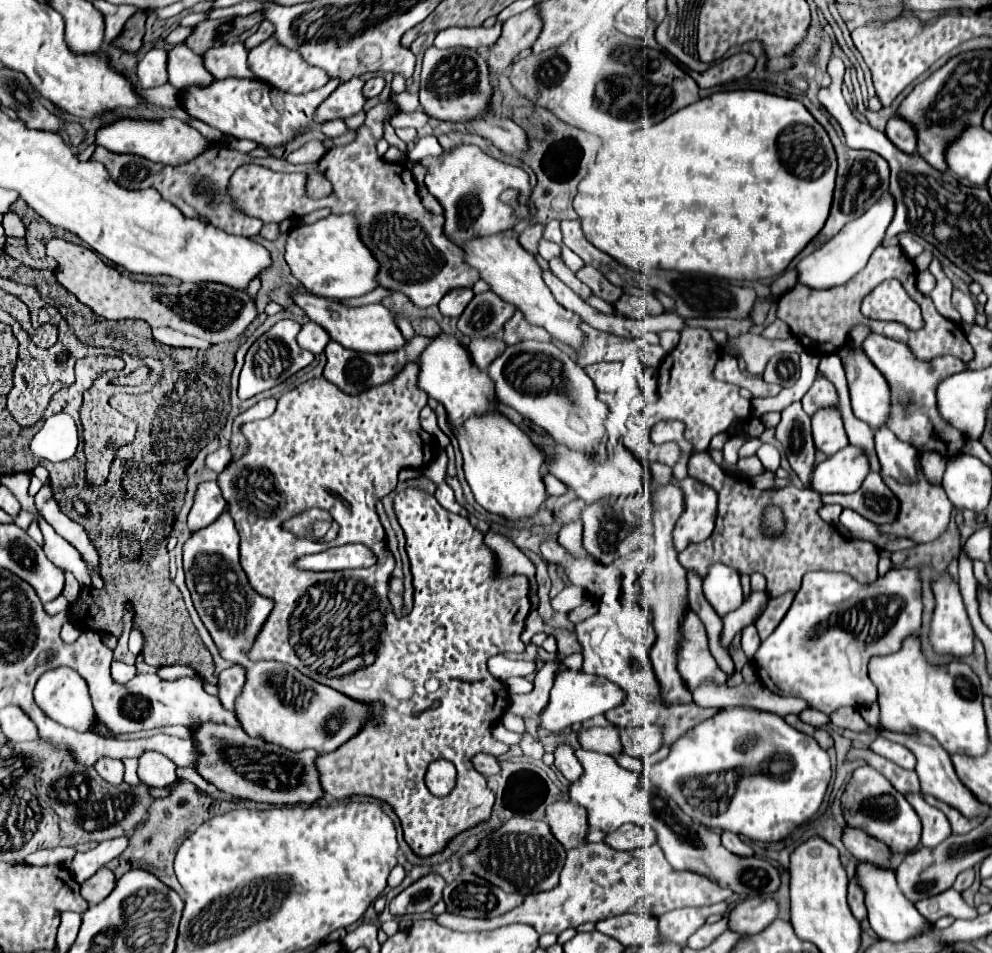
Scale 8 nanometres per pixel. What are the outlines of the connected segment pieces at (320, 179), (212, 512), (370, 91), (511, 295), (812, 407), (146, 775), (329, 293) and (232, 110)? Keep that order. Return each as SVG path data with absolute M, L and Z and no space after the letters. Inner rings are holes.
M308 163L304 165L306 173L308 173L308 183L306 183L306 193L312 199L322 199L328 197L332 193L332 183L326 181L324 173L318 171L318 163Z
M204 481L196 487L194 505L188 513L188 527L190 531L198 531L212 521L216 521L226 509L226 501L220 493L220 487L214 481Z
M372 77L372 79L366 81L366 85L364 85L364 95L366 95L366 97L376 97L376 95L382 93L384 87L386 87L384 77Z
M508 229L508 231L496 233L486 239L470 241L464 247L464 251L468 253L468 263L480 271L480 277L490 285L490 289L496 295L500 295L504 301L512 303L518 311L522 311L522 315L528 321L532 321L532 325L546 329L552 337L556 337L560 343L572 347L576 353L582 351L586 333L580 329L580 325L582 325L580 315L562 307L554 299L552 291L542 281L540 265L536 263L534 255L530 255L526 249L522 249L522 245L518 243L518 235L520 235L520 231Z
M818 375L816 385L812 385L812 389L802 397L802 405L804 411L812 417L818 409L840 409L840 401L838 401L838 391L836 387L824 379L822 375Z
M146 751L138 759L138 777L142 779L142 783L154 785L154 787L164 787L178 779L174 761L170 761L166 755L154 753L154 751Z
M328 215L312 225L292 227L286 239L286 263L306 291L328 299L360 297L376 287L376 259L360 241L352 215Z
M224 79L214 81L208 89L186 89L182 93L182 107L196 119L208 123L210 127L222 131L224 135L236 137L236 139L250 139L258 145L270 149L270 147L282 147L296 139L298 131L314 125L314 115L318 105L332 95L332 91L338 87L338 81L328 81L324 87L294 95L284 93L278 89L272 89L270 85L264 85L256 79Z

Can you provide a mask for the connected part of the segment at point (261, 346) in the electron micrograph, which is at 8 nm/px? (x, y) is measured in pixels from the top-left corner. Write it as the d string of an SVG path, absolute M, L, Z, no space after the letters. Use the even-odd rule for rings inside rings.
M284 319L284 321L278 321L270 331L266 331L252 343L252 347L246 353L242 373L240 373L240 385L238 385L240 399L250 399L256 393L262 393L266 389L280 385L282 381L286 381L288 377L292 377L294 373L298 373L300 369L304 369L306 365L314 361L314 355L310 351L304 351L298 347L296 343L298 331L300 331L300 325L296 321Z

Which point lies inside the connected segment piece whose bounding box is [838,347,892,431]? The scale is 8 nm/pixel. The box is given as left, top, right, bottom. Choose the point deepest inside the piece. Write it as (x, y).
(871, 395)

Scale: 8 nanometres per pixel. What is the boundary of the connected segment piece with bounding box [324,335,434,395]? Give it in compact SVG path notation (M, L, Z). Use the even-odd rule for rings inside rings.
M416 335L412 341L406 343L404 349L400 351L394 351L394 353L384 353L384 355L368 355L368 353L356 353L356 351L348 351L344 349L342 345L338 345L336 341L330 341L330 345L326 347L326 367L324 367L324 377L334 383L340 391L348 393L348 395L358 395L358 393L364 393L376 385L382 385L386 381L392 381L392 377L396 377L404 365L412 363L412 361L418 361L420 353L430 345L434 337L422 337L422 335Z

